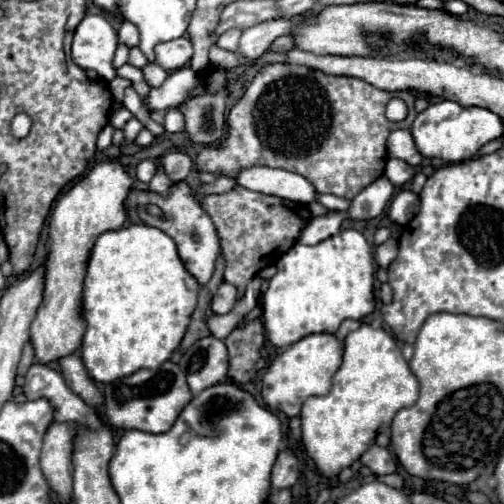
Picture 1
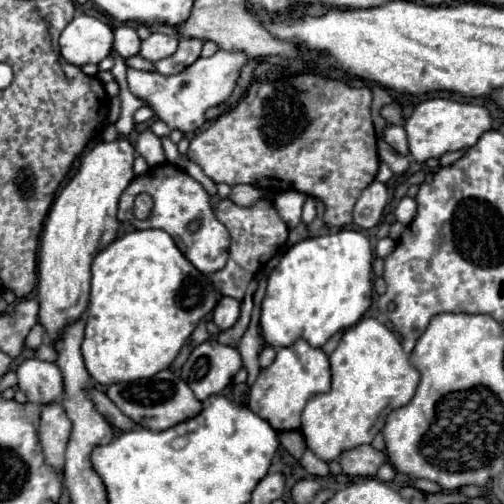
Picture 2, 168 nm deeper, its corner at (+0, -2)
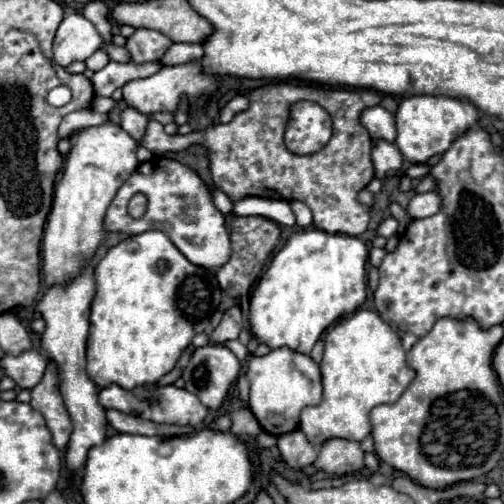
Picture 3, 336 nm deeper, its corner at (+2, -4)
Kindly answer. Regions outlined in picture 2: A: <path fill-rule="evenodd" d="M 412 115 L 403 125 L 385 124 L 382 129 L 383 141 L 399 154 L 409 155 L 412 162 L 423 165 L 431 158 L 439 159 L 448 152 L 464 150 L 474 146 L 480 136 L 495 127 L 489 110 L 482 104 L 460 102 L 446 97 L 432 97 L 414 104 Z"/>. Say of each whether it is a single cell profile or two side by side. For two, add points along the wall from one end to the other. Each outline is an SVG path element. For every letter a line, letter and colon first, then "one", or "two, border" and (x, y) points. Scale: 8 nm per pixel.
A: two, border (403, 125), (402, 129), (406, 134), (409, 154)

